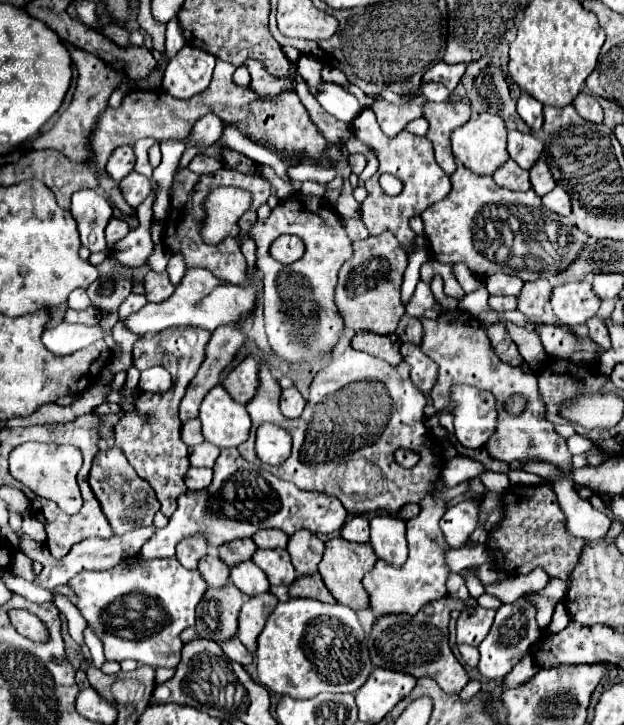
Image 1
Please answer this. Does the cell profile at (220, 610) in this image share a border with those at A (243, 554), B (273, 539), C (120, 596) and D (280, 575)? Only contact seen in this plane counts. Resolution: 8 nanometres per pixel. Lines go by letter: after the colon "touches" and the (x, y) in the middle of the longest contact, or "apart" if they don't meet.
A: apart
B: apart
C: touches (197, 606)
D: apart

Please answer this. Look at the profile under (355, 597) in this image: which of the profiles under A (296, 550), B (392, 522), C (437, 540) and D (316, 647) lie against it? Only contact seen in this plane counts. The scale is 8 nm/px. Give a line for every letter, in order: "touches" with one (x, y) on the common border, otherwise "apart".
A: touches (322, 555)
B: touches (373, 551)
C: touches (363, 584)
D: touches (346, 605)

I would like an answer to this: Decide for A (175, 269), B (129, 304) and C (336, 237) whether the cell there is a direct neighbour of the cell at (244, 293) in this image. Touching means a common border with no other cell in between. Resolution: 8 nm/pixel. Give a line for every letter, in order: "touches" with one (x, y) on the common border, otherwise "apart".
A: touches (181, 278)
B: touches (134, 311)
C: touches (261, 287)

